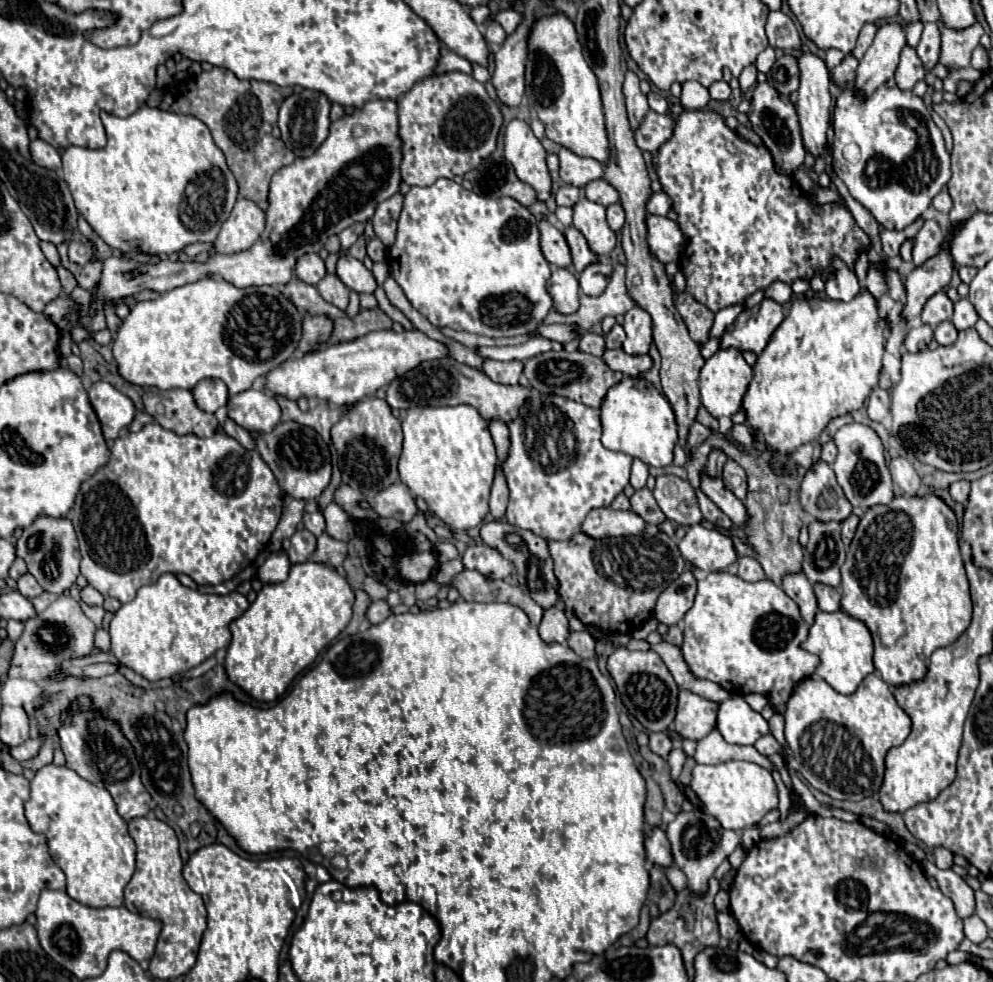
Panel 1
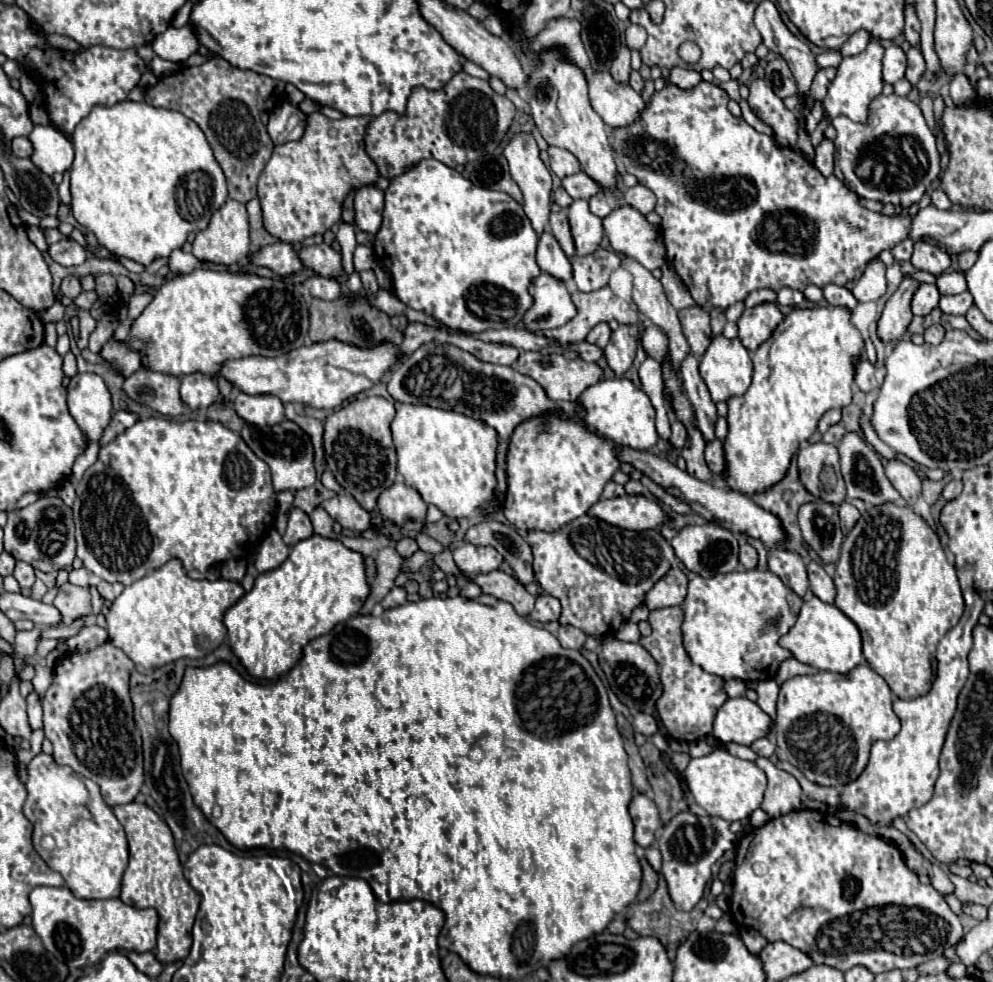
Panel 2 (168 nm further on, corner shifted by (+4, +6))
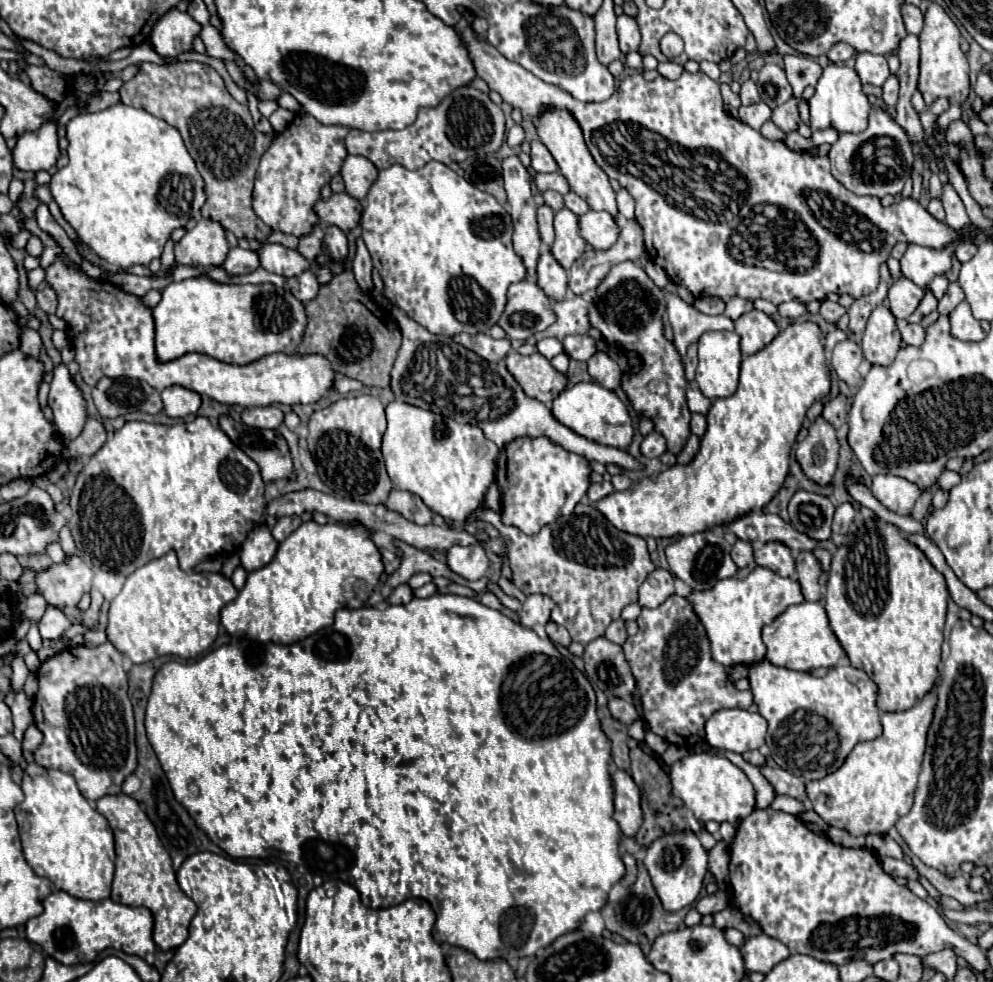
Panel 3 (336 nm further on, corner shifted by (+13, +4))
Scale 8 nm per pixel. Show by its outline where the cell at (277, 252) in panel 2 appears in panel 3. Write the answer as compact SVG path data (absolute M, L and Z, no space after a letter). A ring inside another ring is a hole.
M236 246L228 252L228 258L222 268L228 274L250 274L260 268L260 256L254 250L244 250Z

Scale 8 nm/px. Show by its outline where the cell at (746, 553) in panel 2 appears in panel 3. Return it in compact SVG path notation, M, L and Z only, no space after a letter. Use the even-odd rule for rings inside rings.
M736 540L736 544L732 546L732 560L736 562L738 568L746 568L746 566L754 564L752 544L744 542L744 540Z

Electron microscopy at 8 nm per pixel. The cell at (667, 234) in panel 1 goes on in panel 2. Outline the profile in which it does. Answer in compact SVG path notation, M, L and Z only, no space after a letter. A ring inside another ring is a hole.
M631 206L613 210L603 218L603 232L615 252L635 258L647 270L665 264L665 246L661 234Z

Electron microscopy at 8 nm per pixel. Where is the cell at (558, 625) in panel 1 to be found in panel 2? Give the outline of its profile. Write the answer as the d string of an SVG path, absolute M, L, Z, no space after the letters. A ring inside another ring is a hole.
M541 594L537 596L537 602L535 602L535 608L531 612L531 618L545 624L545 622L553 622L557 620L561 614L561 604L557 598L549 596L549 594Z

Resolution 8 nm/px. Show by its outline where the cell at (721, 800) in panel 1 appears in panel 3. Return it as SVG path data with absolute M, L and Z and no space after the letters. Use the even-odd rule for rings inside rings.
M692 754L670 768L672 780L672 794L682 798L686 808L700 820L700 822L730 822L734 824L738 818L746 818L754 810L754 786L748 776L734 766L724 756L714 754Z

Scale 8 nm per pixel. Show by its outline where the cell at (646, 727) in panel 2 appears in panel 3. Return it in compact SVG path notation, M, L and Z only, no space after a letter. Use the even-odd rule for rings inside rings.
M610 698L608 708L610 708L610 714L612 714L616 720L620 720L622 724L626 724L626 726L634 724L634 722L640 718L638 712L636 712L636 708L634 708L634 704L632 704L630 700Z

